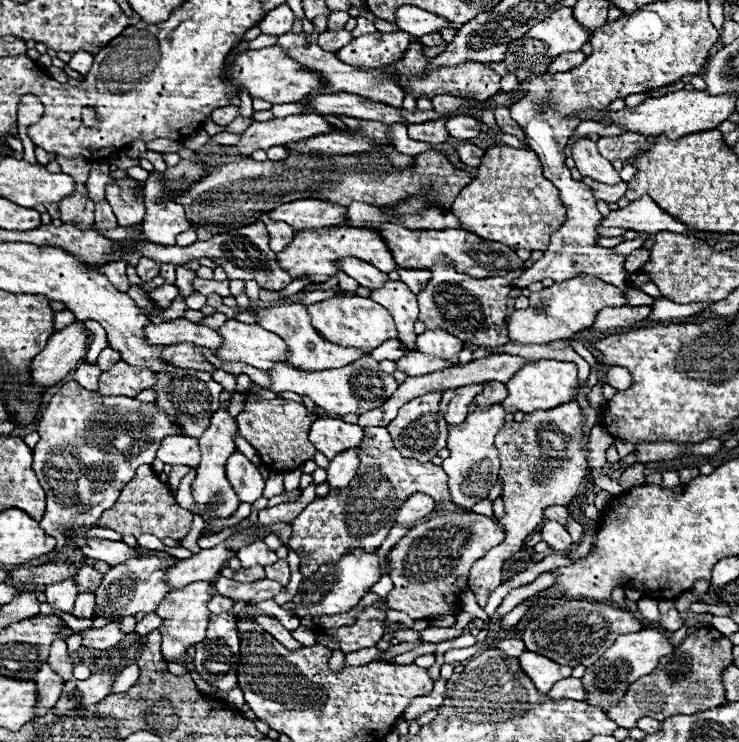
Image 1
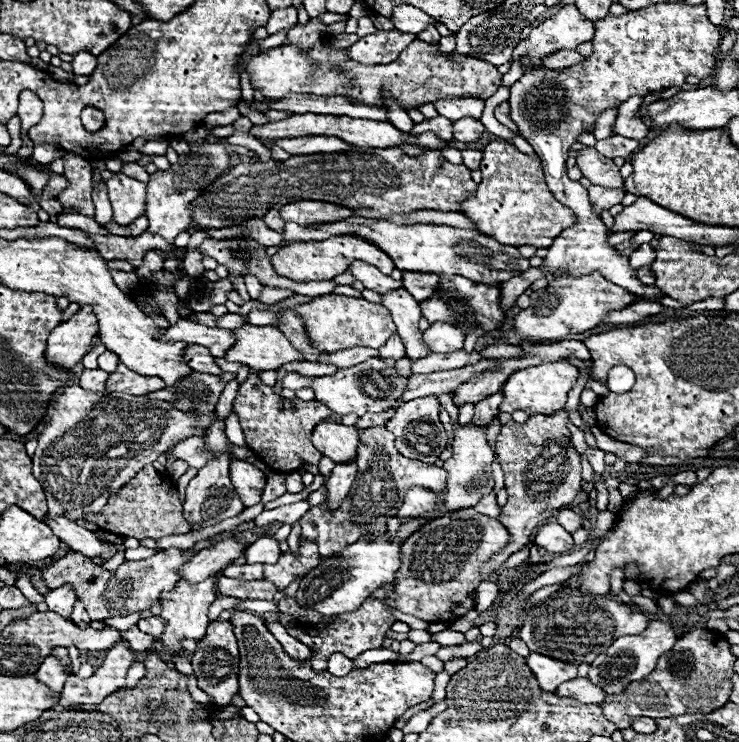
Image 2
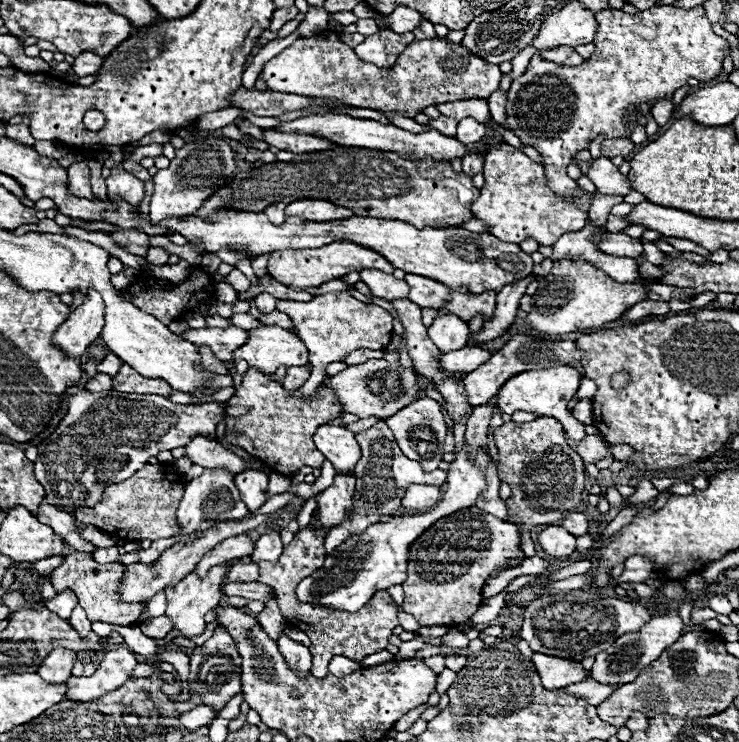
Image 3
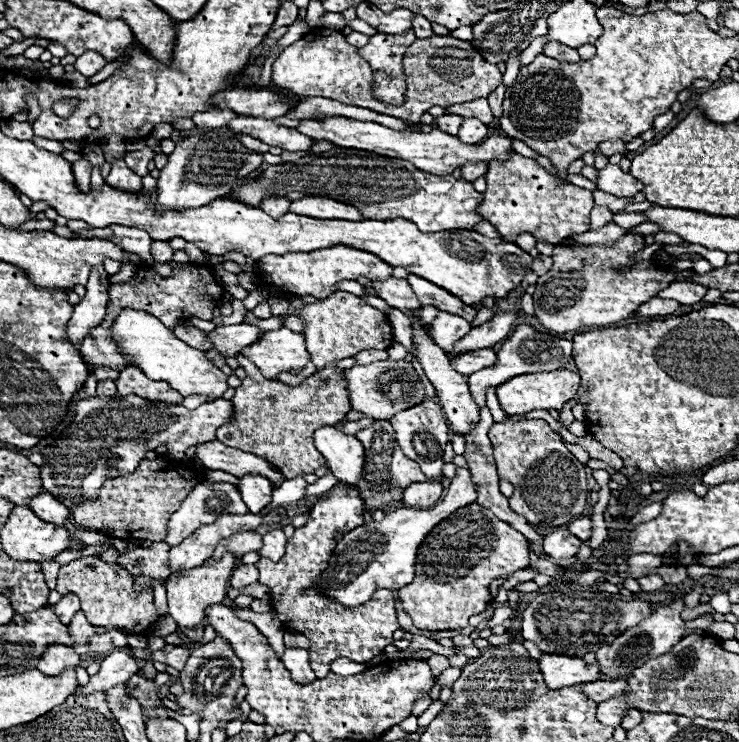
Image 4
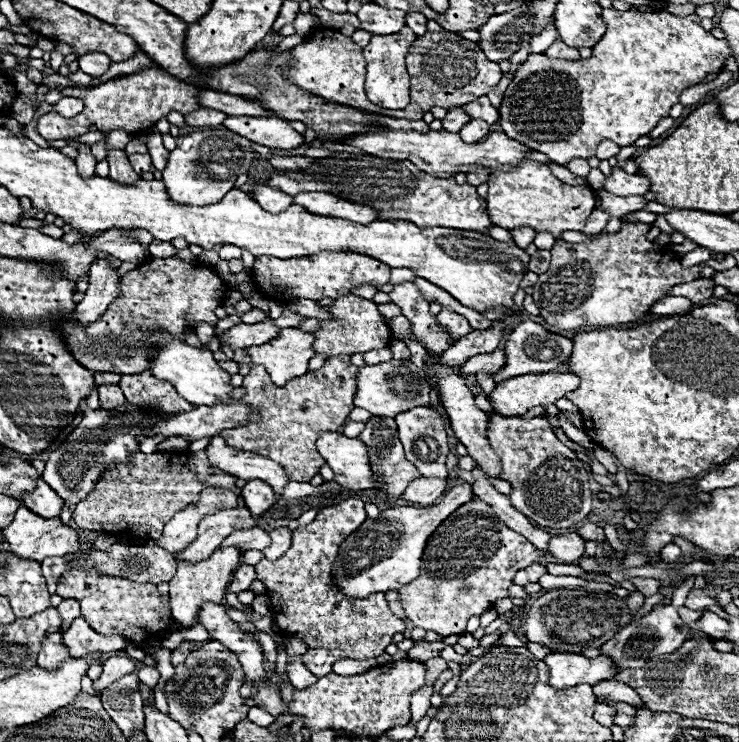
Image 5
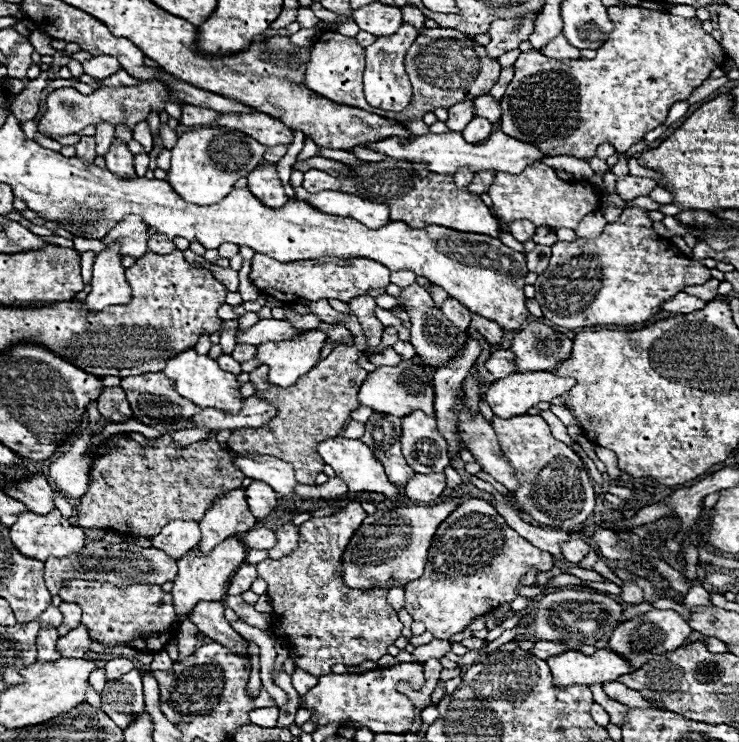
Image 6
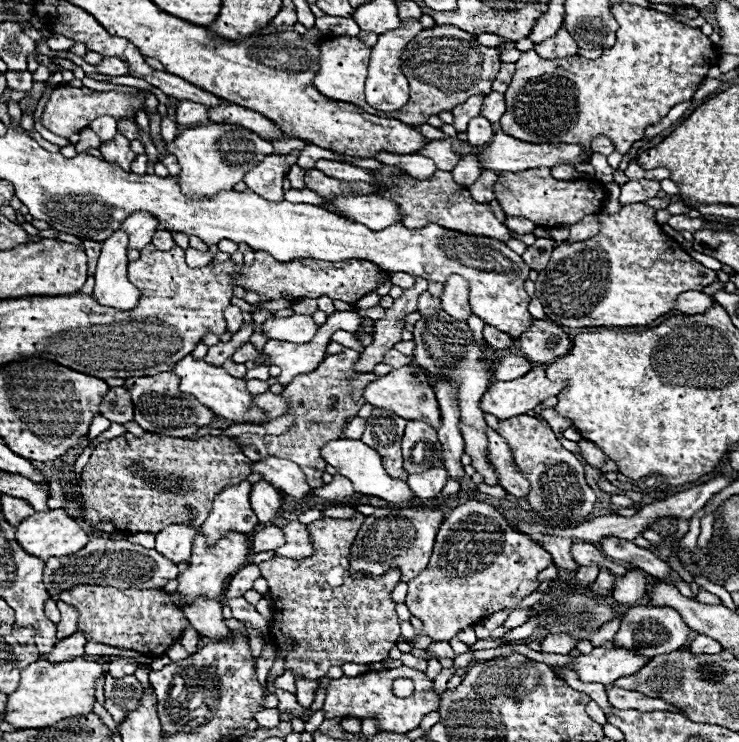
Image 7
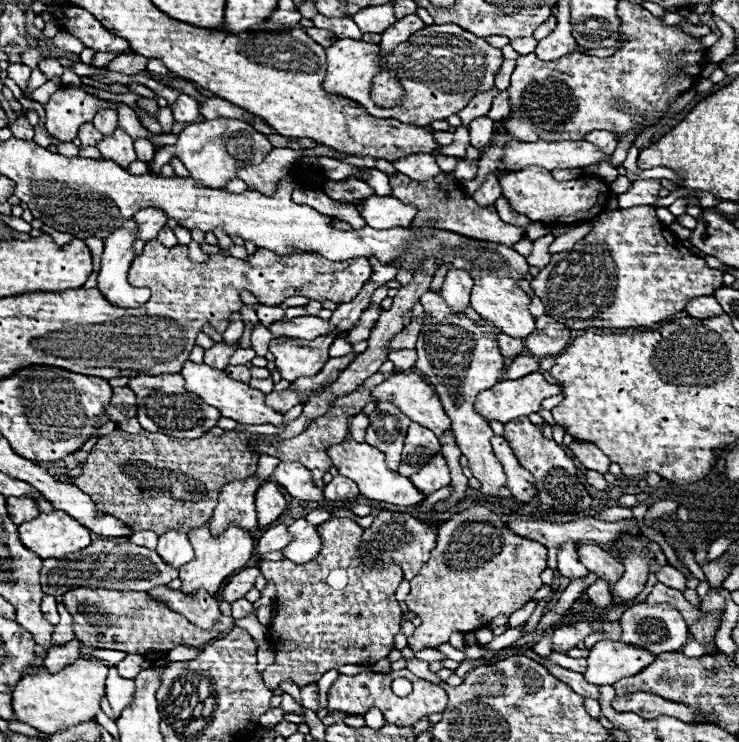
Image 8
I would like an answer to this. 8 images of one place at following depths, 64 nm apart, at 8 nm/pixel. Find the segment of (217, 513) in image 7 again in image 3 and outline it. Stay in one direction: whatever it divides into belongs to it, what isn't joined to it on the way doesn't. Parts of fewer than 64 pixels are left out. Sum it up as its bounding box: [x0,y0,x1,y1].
[120,516,264,604]

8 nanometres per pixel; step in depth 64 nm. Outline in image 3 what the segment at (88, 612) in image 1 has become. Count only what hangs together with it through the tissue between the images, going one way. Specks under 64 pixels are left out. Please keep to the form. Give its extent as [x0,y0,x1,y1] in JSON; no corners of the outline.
[70,606,92,636]

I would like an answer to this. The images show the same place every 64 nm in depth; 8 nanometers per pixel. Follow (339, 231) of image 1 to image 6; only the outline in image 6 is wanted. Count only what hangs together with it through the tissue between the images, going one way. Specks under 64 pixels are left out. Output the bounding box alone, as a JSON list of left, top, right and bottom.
[250,253,390,303]

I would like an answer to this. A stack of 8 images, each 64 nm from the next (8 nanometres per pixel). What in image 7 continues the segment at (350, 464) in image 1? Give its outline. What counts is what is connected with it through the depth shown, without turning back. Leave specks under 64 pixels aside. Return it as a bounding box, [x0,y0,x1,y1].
[258,512,400,680]

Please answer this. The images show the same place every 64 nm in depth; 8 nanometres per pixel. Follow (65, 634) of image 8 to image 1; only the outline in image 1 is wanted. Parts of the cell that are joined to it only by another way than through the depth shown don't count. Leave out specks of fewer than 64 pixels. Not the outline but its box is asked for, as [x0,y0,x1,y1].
[44,578,78,612]

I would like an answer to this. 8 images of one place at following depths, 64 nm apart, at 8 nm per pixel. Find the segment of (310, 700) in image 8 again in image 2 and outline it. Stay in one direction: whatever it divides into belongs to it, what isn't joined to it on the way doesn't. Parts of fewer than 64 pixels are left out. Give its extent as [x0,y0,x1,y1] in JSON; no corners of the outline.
[266,622,310,660]

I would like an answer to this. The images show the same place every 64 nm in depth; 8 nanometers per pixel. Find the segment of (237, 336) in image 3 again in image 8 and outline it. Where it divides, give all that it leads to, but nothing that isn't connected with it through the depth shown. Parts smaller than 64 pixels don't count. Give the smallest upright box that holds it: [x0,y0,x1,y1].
[268,316,330,340]

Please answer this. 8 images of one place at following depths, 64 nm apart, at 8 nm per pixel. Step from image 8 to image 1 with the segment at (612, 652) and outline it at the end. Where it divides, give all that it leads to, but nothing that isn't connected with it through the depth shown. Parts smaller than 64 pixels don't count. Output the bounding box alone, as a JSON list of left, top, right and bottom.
[518,652,572,694]

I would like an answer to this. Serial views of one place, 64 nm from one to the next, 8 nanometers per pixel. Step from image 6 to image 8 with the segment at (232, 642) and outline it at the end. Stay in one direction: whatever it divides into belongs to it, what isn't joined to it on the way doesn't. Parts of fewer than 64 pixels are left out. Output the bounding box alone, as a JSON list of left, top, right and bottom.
[150,586,222,630]

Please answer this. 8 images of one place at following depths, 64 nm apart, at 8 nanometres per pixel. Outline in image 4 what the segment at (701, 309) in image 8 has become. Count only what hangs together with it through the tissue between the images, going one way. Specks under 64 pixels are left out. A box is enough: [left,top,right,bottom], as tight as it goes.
[634,298,680,316]

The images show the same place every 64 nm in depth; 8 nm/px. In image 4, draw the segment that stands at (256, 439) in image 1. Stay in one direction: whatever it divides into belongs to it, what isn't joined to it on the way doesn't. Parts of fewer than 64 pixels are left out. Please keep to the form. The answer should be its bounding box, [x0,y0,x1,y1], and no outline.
[218,354,350,480]

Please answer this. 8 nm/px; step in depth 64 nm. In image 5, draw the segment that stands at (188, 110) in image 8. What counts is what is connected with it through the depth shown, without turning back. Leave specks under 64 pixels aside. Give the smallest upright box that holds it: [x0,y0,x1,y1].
[186,108,224,128]

